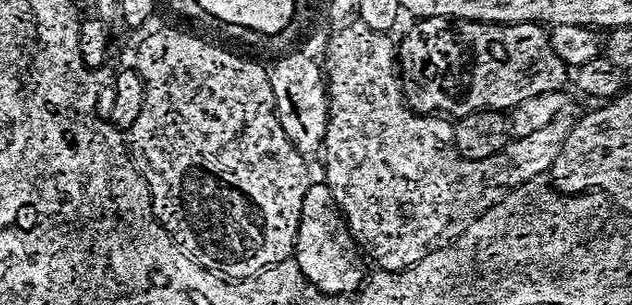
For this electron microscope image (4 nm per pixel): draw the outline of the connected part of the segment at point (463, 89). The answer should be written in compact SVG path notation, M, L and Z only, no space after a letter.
M423 18L412 24L399 52L397 48L397 68L399 64L403 75L402 99L418 115L458 118L474 112L510 110L533 94L557 92L566 80L568 83L569 69L553 54L544 25L452 22L447 18Z

